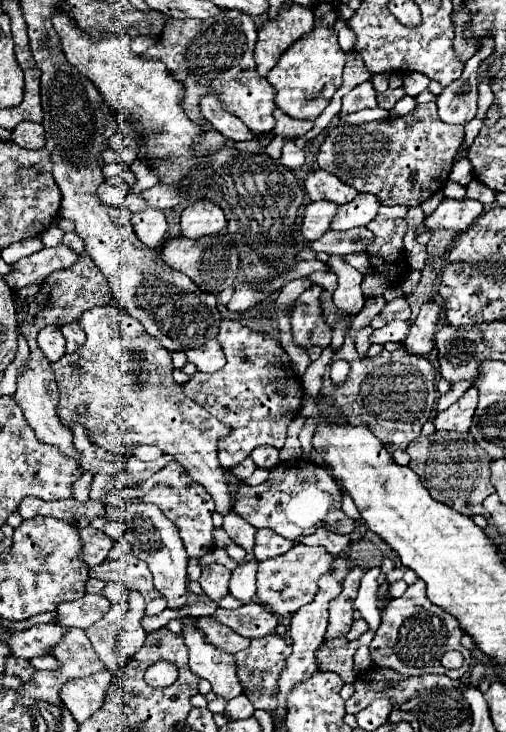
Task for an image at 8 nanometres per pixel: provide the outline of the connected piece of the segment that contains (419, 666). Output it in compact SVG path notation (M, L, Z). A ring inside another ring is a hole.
M417 579L403 597L393 599L387 609L381 613L381 627L377 629L371 641L371 657L379 667L391 667L401 675L425 675L425 673L441 673L451 679L461 679L471 669L471 653L459 643L463 631L459 621L449 615L439 605L433 605L425 595L425 583ZM447 651L459 651L463 655L463 665L459 669L445 669L441 665L441 657Z

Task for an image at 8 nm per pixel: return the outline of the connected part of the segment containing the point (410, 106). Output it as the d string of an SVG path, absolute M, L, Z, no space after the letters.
M405 95L405 97L403 97L403 99L399 99L399 101L397 101L397 105L391 109L391 115L405 115L405 113L411 113L415 107L417 107L415 97Z

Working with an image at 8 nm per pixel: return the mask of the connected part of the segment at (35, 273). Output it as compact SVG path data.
M67 245L57 247L45 247L31 257L25 257L13 265L13 273L5 277L7 285L11 289L21 289L31 283L43 283L49 273L59 269L69 269L79 259L79 253L73 253Z

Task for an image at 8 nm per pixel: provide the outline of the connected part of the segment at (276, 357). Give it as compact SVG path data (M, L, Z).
M223 319L217 341L227 357L225 367L215 373L197 371L189 377L183 389L199 389L193 395L197 403L209 393L217 397L217 405L209 407L209 413L231 429L231 433L219 441L219 463L223 469L233 469L259 445L273 445L277 449L283 447L287 425L299 415L303 389L289 355L271 335L255 333L239 321Z

